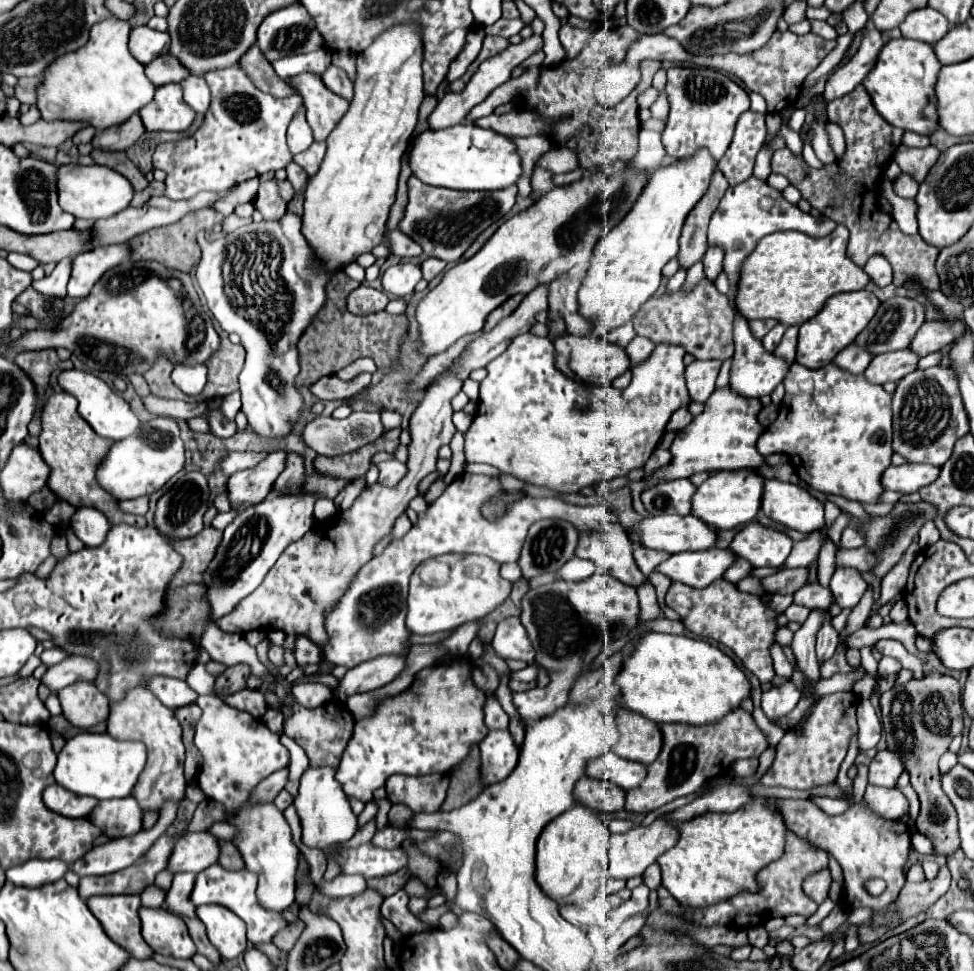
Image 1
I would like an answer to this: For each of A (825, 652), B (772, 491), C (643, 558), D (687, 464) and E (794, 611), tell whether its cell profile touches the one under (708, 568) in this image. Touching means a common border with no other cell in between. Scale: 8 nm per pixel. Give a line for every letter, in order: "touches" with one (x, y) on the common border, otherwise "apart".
A: apart
B: apart
C: touches (662, 562)
D: apart
E: apart

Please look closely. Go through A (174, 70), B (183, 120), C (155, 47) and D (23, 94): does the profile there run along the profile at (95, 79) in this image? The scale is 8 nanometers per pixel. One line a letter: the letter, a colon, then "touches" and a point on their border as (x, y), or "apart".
A: touches (147, 77)
B: touches (150, 100)
C: touches (130, 50)
D: touches (34, 90)

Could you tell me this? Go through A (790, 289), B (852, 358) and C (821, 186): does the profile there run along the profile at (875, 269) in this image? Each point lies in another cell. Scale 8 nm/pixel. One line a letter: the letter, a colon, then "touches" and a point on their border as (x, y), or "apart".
A: touches (867, 274)
B: apart
C: touches (886, 259)

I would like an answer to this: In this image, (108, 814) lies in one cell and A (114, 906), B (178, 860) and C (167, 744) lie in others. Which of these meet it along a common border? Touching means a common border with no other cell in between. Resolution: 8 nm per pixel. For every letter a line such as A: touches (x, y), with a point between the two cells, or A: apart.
A: apart
B: apart
C: touches (137, 803)

